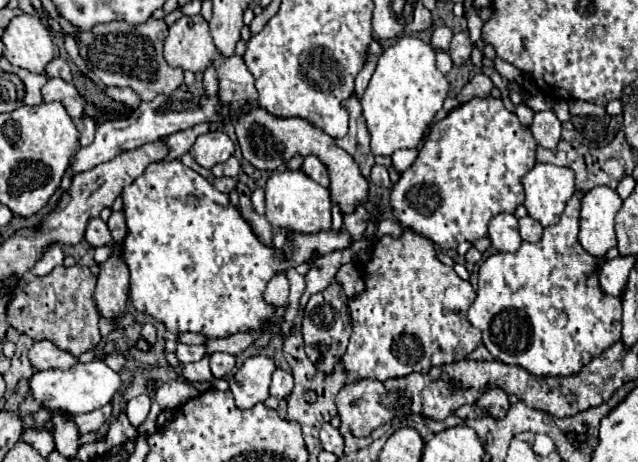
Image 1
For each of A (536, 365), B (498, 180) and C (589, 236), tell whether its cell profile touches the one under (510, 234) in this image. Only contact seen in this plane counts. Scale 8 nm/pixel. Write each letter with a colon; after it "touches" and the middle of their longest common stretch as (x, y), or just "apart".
A: touches (513, 251)
B: touches (494, 216)
C: apart

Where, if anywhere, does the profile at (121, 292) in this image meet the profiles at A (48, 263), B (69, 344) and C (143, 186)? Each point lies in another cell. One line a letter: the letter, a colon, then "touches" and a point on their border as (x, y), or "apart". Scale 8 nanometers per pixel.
A: apart
B: touches (95, 299)
C: touches (127, 268)

